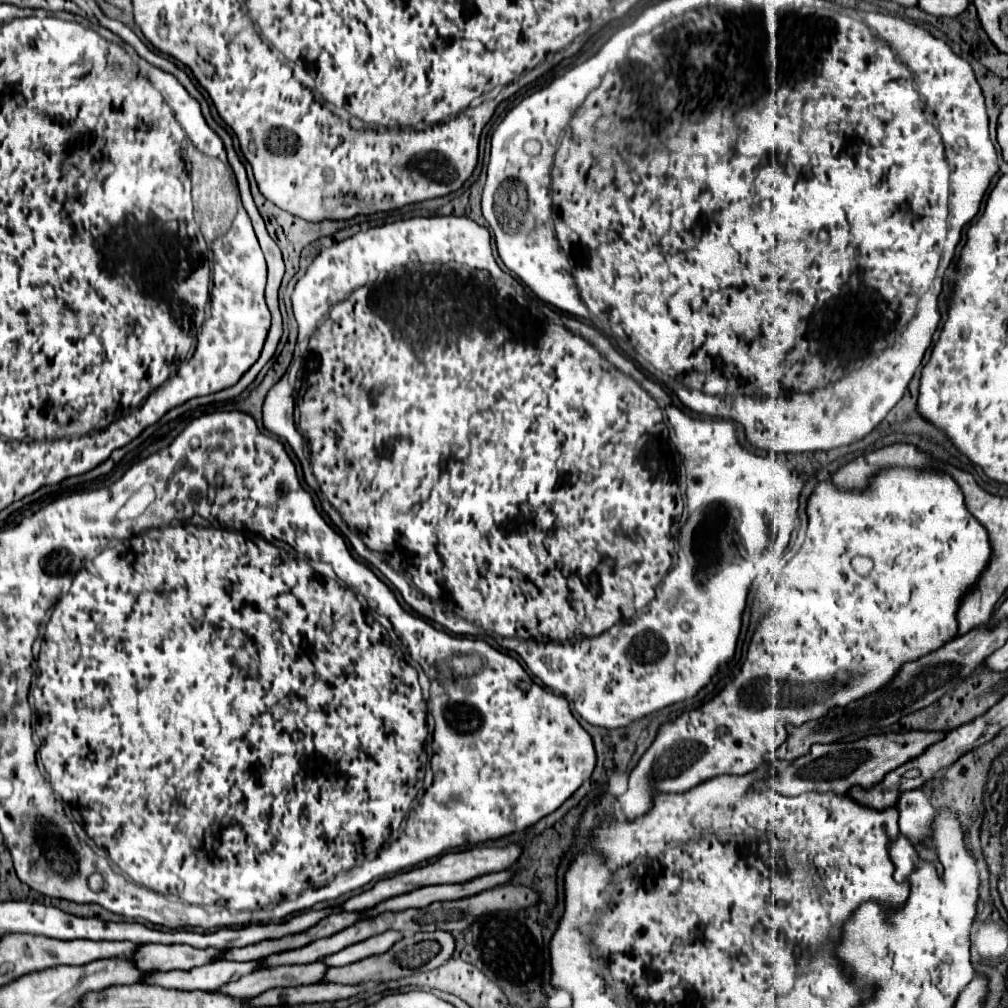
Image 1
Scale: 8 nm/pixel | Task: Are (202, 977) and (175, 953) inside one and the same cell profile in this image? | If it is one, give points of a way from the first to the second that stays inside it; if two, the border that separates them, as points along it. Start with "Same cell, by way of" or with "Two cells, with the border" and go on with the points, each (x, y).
Two cells, with the border (151, 974), (153, 971), (190, 971), (190, 968), (203, 967), (206, 964), (213, 963), (215, 959), (222, 957)

